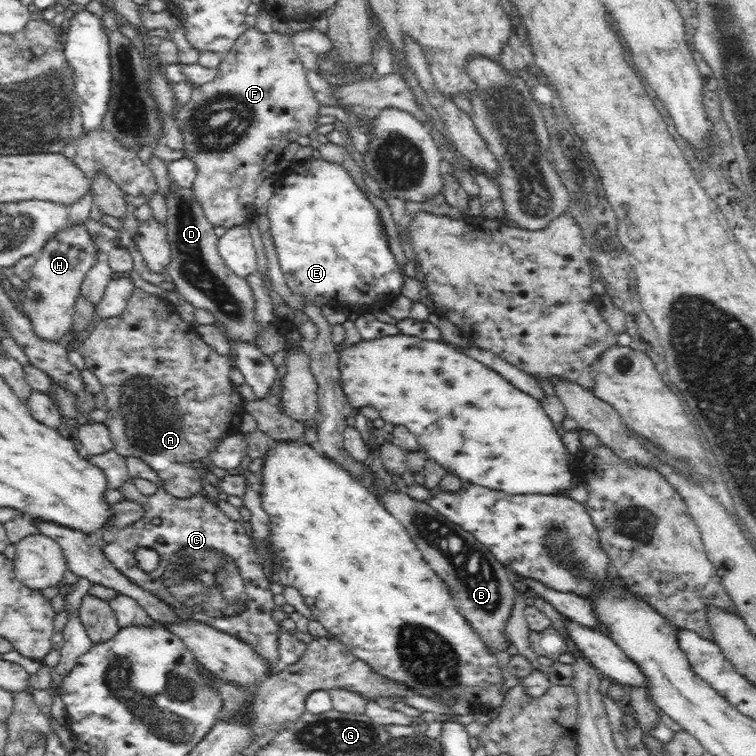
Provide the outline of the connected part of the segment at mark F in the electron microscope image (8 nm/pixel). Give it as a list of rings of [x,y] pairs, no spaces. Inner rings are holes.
[[[249,27],[225,53],[222,64],[217,67],[217,77],[196,88],[192,100],[178,110],[176,118],[184,136],[185,157],[195,164],[197,170],[190,187],[206,219],[214,227],[227,229],[246,222],[246,218],[254,214],[254,196],[264,180],[264,164],[278,162],[289,144],[296,143],[301,136],[308,136],[325,121],[318,114],[320,106],[308,85],[305,68],[290,35],[274,31],[263,34],[255,27]]]

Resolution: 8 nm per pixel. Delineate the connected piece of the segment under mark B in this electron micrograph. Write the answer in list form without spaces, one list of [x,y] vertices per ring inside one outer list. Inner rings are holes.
[[[380,490],[380,499],[386,502],[385,508],[392,513],[400,524],[412,536],[415,545],[423,554],[424,560],[432,564],[432,570],[438,576],[444,576],[452,596],[456,596],[456,604],[460,604],[460,612],[472,624],[472,629],[486,642],[492,655],[506,651],[510,642],[507,640],[506,622],[511,616],[515,599],[520,588],[514,588],[508,580],[508,572],[488,549],[486,549],[470,532],[450,522],[444,515],[436,512],[424,501],[408,498],[406,494]]]

